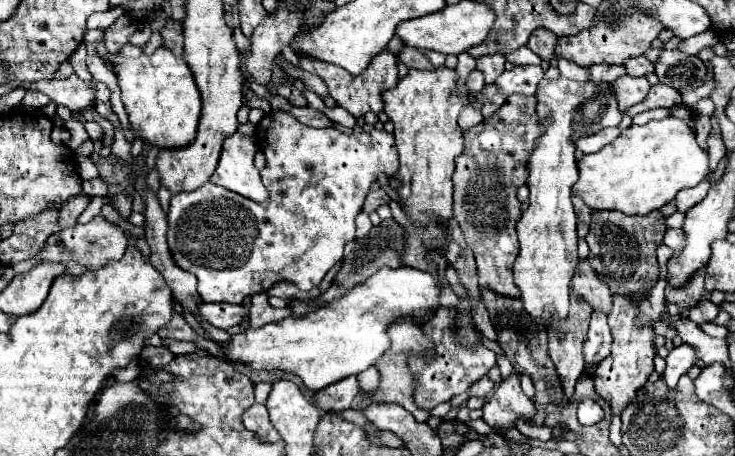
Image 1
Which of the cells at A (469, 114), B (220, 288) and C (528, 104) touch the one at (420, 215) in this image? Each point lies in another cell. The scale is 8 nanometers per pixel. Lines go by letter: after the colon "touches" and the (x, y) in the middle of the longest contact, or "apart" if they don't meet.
A: touches (458, 119)
B: touches (397, 153)
C: touches (454, 171)

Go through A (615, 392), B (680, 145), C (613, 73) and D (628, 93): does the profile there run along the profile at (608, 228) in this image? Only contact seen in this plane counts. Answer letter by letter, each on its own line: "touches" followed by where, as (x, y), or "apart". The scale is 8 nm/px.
A: touches (632, 292)
B: touches (625, 213)
C: apart
D: apart

